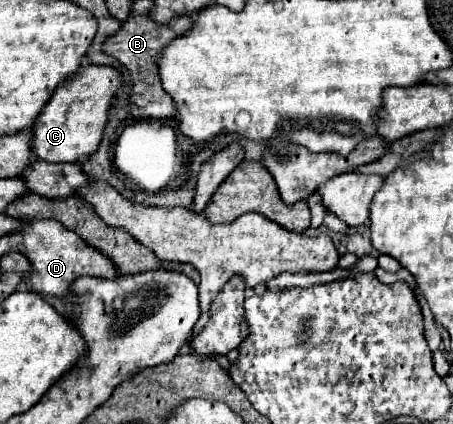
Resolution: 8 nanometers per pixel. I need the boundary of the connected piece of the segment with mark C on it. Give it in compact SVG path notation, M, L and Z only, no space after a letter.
M82 65L78 71L56 87L50 101L32 125L30 149L38 159L48 163L76 163L78 157L90 157L102 139L106 115L114 93L122 85L122 77L116 69L104 65Z

